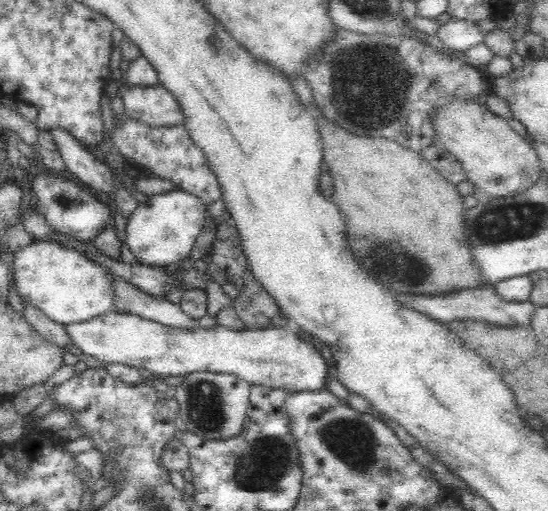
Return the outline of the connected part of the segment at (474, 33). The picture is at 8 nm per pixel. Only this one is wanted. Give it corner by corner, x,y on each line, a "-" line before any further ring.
449,20
438,28
435,35
446,48
453,51
469,50
485,40
485,32
475,23
465,20

